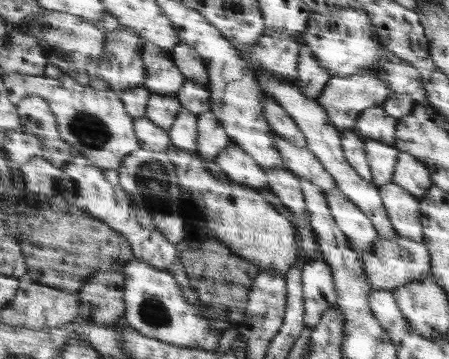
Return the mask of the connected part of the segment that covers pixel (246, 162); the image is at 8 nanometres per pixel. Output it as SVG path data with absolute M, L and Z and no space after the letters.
M230 144L221 154L222 156L214 158L214 164L220 166L230 180L256 188L269 186L265 170L244 149Z

